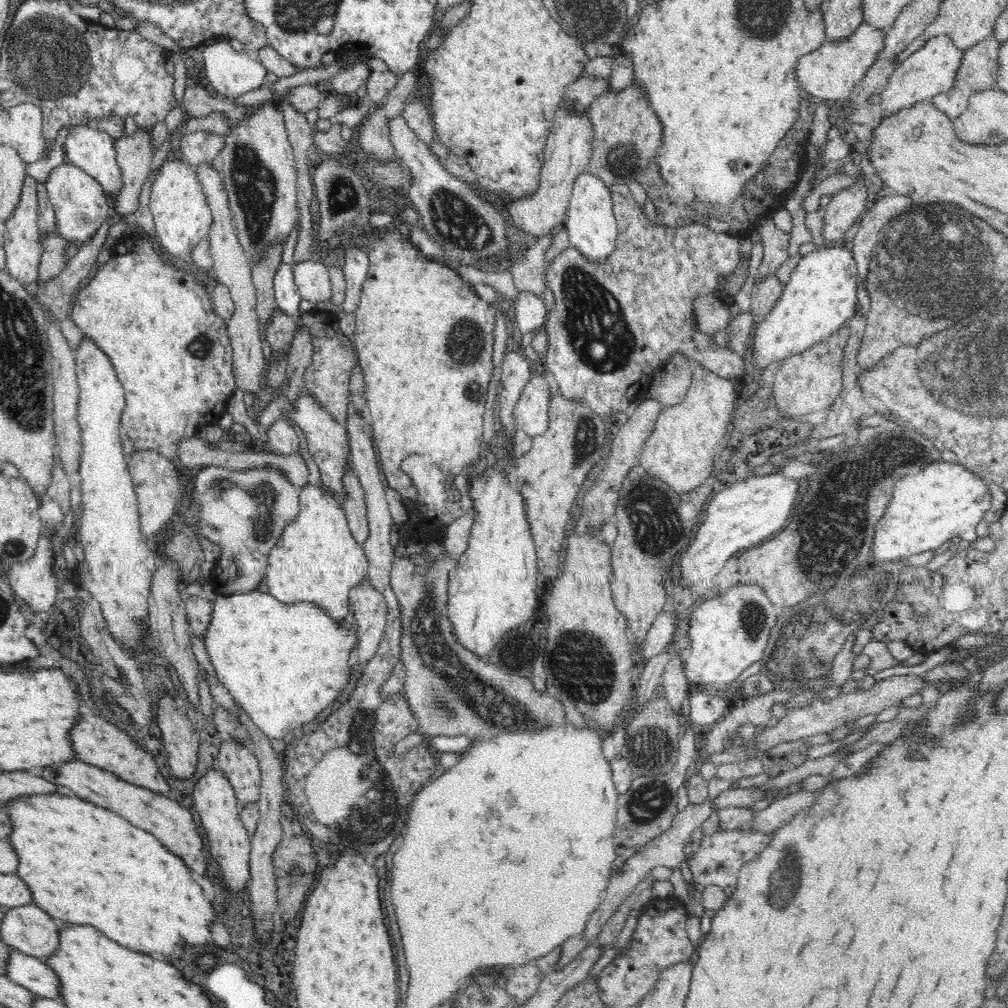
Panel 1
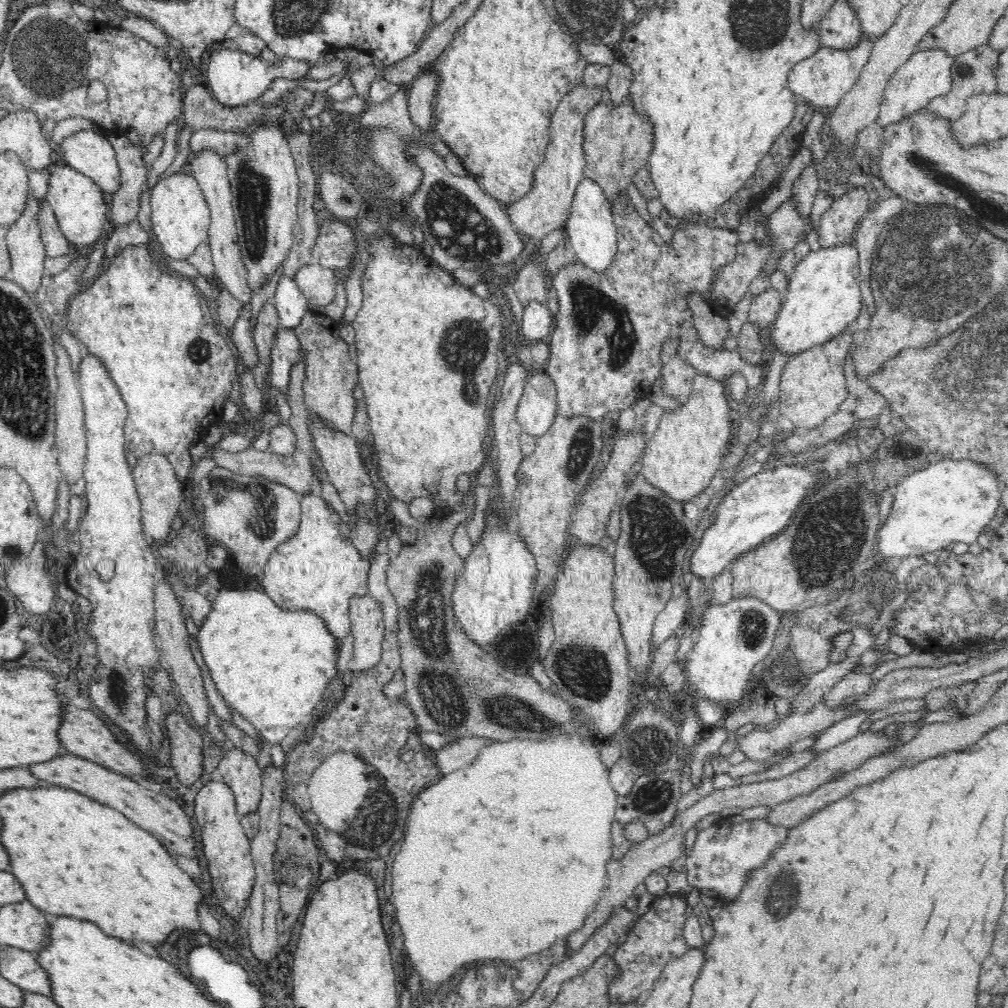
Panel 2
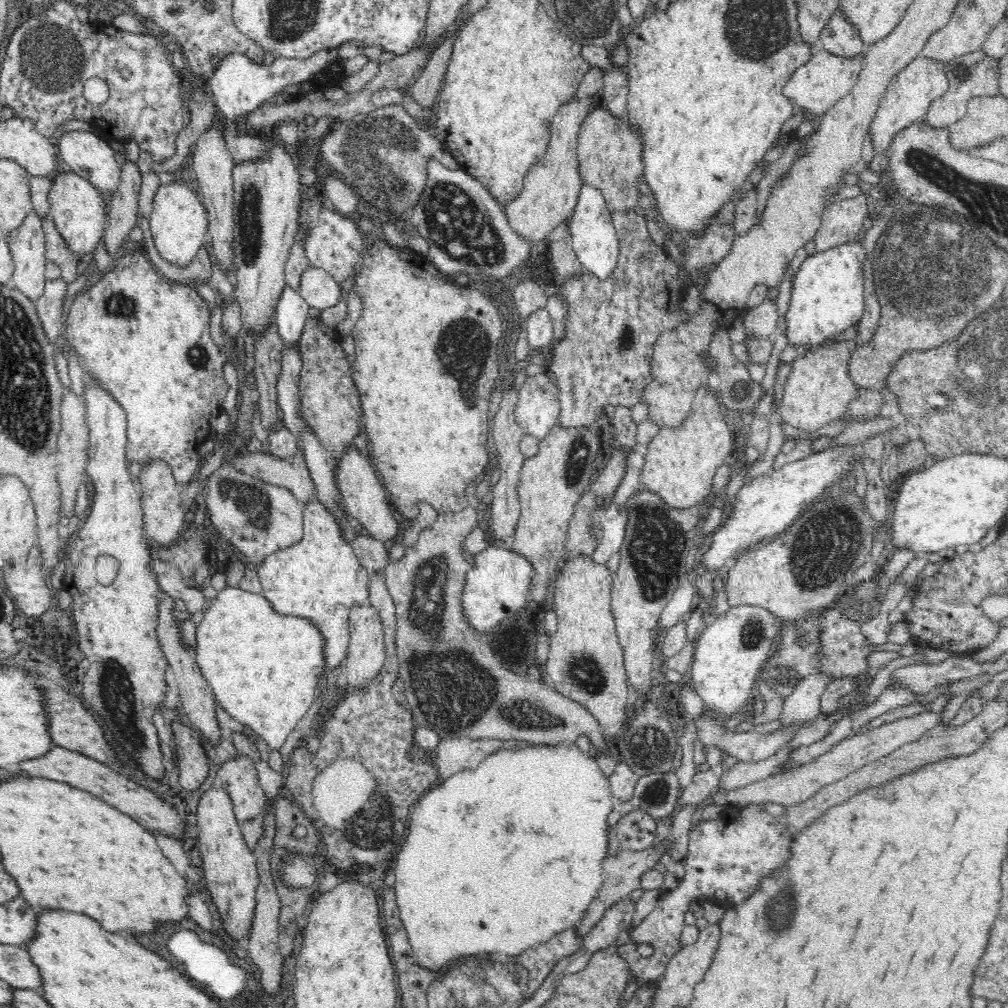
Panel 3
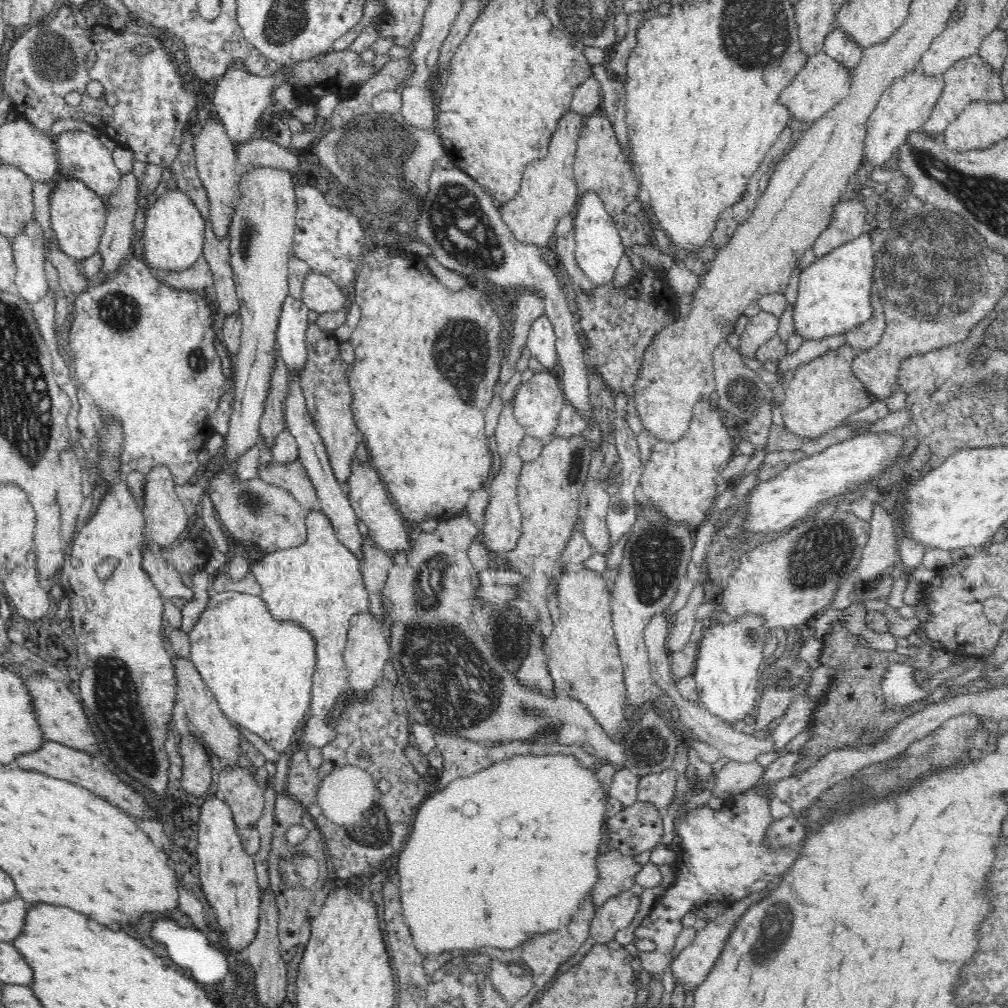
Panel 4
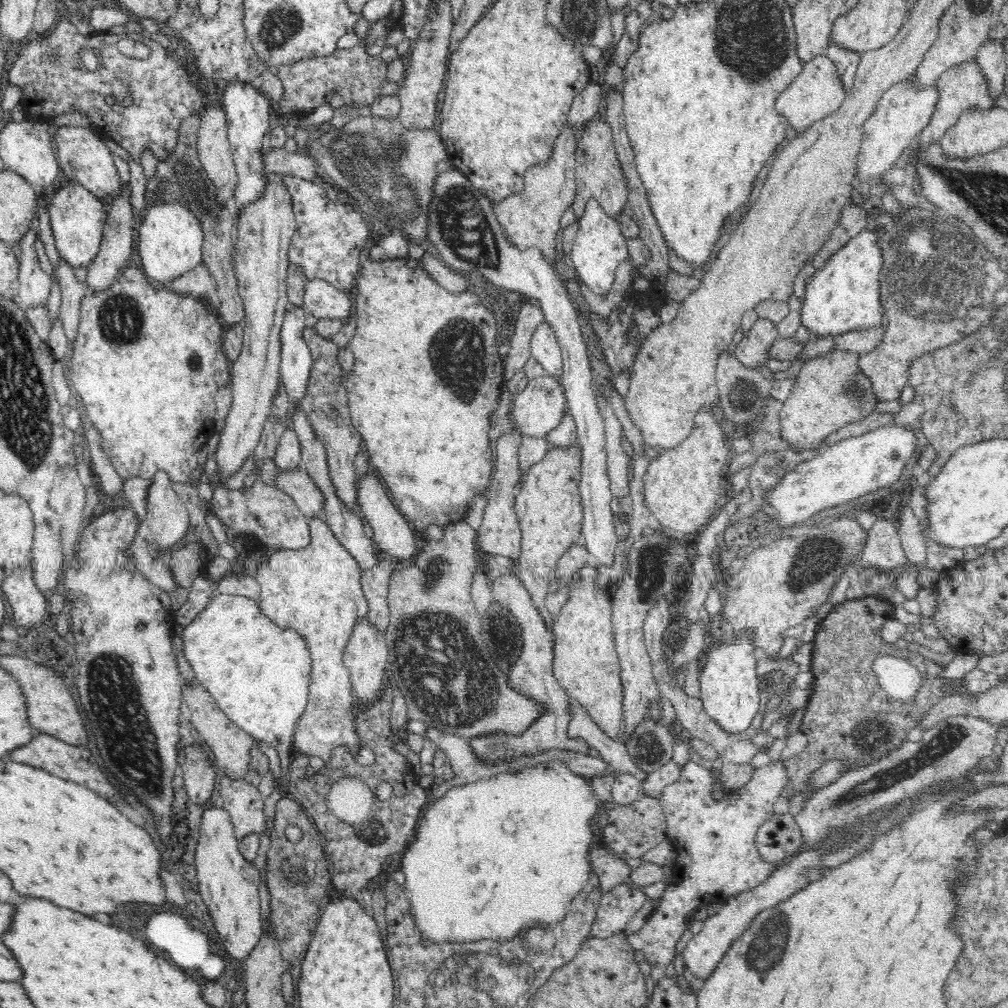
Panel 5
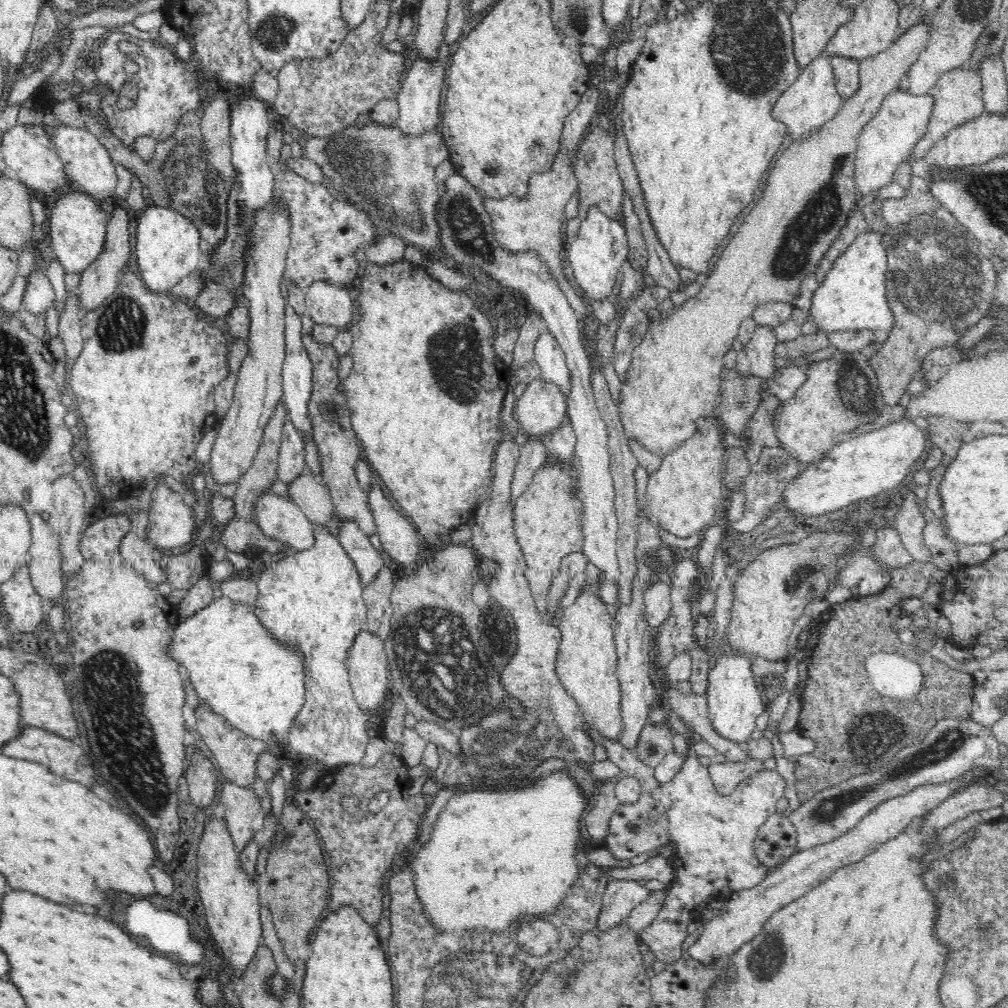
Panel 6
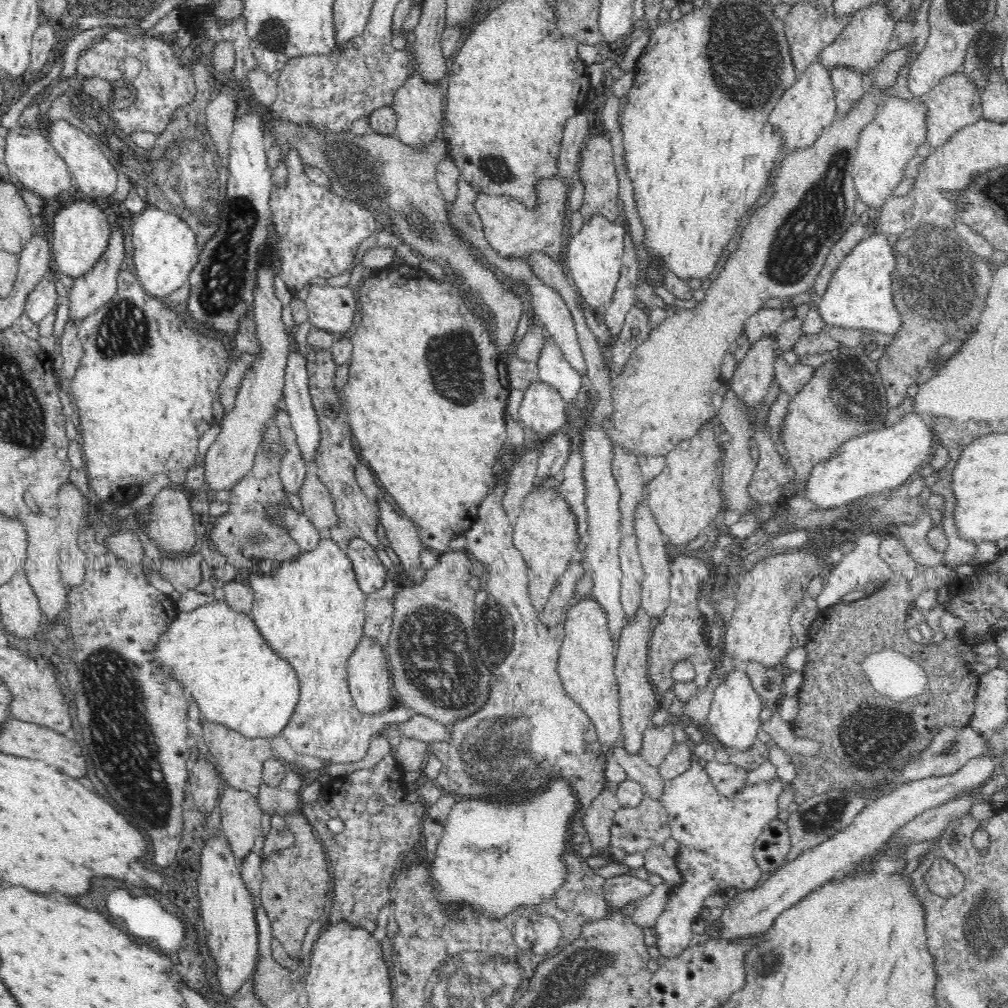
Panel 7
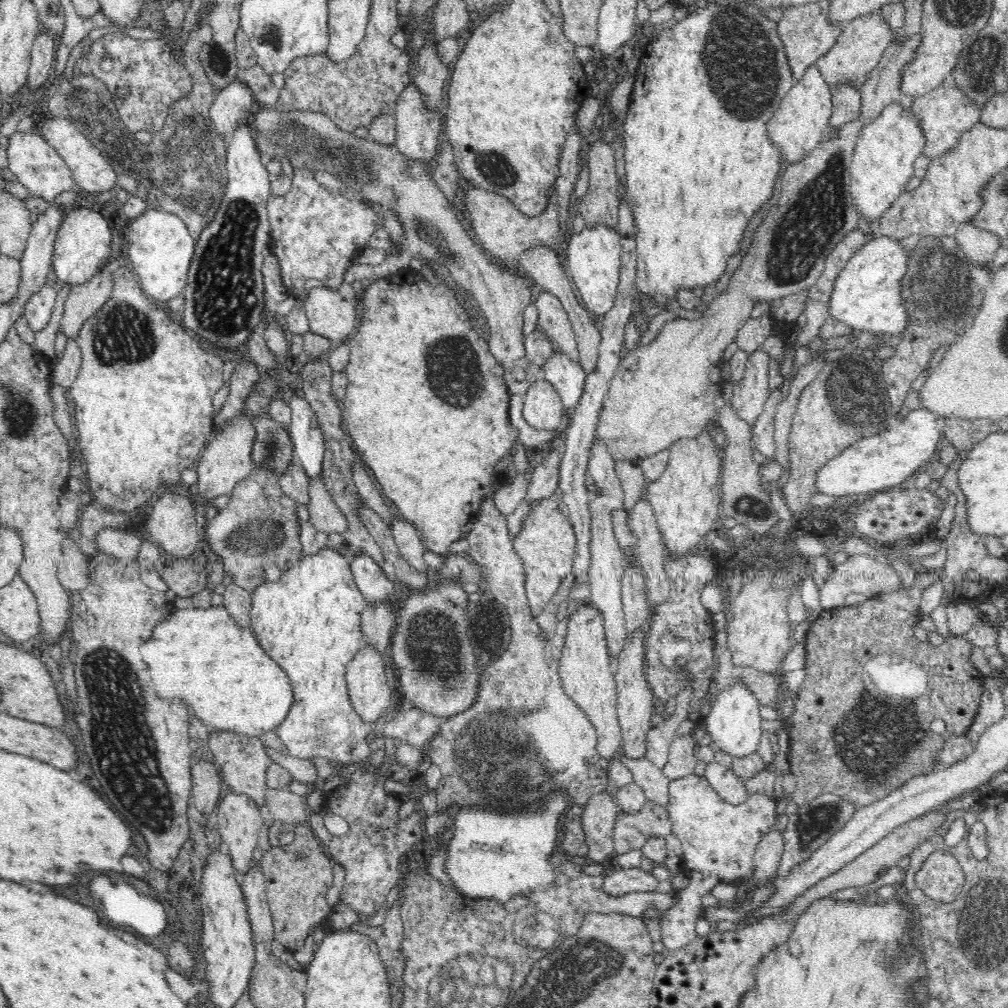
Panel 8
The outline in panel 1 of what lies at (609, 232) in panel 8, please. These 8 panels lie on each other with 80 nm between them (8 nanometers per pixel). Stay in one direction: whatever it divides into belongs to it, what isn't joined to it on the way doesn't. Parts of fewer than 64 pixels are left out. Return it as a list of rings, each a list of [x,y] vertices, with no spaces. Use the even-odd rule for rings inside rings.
[[[588,173],[580,174],[572,189],[570,204],[567,208],[567,220],[564,224],[569,234],[569,242],[576,248],[580,256],[594,263],[605,261],[615,249],[619,226],[612,212],[610,189],[596,176]]]

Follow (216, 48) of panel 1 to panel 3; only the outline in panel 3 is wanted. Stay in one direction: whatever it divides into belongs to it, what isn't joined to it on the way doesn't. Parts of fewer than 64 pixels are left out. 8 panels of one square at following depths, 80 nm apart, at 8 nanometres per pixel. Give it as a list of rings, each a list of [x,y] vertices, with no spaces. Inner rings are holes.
[[[330,46],[316,52],[309,59],[281,59],[277,58],[271,66],[258,65],[240,53],[226,55],[220,66],[209,76],[208,83],[212,89],[212,96],[216,100],[216,108],[226,118],[225,124],[229,126],[230,133],[246,133],[241,131],[239,124],[246,120],[247,116],[254,112],[260,105],[271,102],[277,98],[281,90],[288,84],[299,84],[309,80],[312,74],[322,70],[328,62],[336,59],[338,47]]]

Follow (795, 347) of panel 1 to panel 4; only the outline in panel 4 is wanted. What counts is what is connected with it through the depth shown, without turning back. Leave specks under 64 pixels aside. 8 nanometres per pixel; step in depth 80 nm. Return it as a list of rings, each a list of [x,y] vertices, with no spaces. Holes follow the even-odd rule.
[[[868,227],[862,234],[815,259],[799,274],[798,297],[793,306],[794,331],[804,339],[820,340],[826,336],[843,334],[873,318],[871,292],[875,269],[874,235]]]

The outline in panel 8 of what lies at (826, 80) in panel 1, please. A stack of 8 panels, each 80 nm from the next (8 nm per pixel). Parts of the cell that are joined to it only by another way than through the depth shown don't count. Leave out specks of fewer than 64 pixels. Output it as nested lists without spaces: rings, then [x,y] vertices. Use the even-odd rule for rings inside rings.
[[[812,65],[806,69],[804,76],[794,84],[792,90],[784,96],[778,110],[768,120],[768,139],[779,149],[785,163],[800,164],[827,137],[831,114],[830,88],[822,79],[818,67]]]

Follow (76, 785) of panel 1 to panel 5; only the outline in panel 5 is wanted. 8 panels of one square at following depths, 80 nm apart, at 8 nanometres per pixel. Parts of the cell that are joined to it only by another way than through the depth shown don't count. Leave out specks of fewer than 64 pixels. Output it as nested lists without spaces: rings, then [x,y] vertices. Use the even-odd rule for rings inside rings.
[[[36,731],[32,736],[34,736],[34,738],[30,738],[28,744],[20,744],[16,750],[12,750],[12,752],[8,754],[8,756],[10,756],[9,759],[21,762],[22,764],[29,764],[36,768],[42,768],[58,778],[84,785],[94,792],[97,792],[99,796],[104,799],[120,798],[120,796],[122,796],[120,790],[116,790],[116,788],[108,782],[108,778],[100,772],[98,764],[94,762],[94,756],[92,756],[92,762],[90,762],[90,752],[88,752],[86,746],[68,744],[67,742],[58,740],[54,736],[39,731]]]

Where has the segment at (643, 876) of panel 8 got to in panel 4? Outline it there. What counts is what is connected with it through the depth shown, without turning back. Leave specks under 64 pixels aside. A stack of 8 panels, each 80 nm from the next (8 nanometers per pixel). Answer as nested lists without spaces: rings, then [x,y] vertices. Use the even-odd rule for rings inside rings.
[[[622,890],[613,897],[608,897],[604,904],[600,904],[600,908],[596,911],[596,916],[592,919],[589,930],[589,937],[585,941],[585,945],[580,947],[580,950],[567,962],[564,963],[558,970],[564,972],[576,964],[584,952],[598,942],[610,942],[614,939],[614,935],[618,930],[626,928],[633,919],[636,918],[636,913],[640,908],[640,897],[634,892]]]

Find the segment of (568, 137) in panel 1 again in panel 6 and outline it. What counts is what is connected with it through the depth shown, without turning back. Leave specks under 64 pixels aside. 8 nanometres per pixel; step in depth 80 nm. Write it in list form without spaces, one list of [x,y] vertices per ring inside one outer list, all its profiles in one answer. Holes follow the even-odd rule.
[[[560,150],[554,166],[552,166],[552,172],[532,174],[527,197],[523,199],[514,196],[500,199],[484,197],[482,205],[484,211],[490,216],[492,232],[496,241],[500,243],[500,247],[510,253],[536,251],[540,263],[548,269],[552,279],[558,281],[558,285],[574,313],[587,319],[592,315],[589,304],[576,295],[563,274],[561,265],[566,245],[564,226],[567,218],[564,208],[566,208],[572,192],[578,187],[573,164],[569,160],[569,156]]]

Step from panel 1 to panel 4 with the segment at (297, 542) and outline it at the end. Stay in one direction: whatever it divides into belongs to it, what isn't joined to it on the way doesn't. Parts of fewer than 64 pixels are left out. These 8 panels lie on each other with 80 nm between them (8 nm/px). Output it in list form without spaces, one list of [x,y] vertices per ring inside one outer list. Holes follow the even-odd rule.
[[[319,509],[308,511],[305,517],[307,526],[307,539],[304,544],[296,548],[289,548],[271,553],[263,553],[263,559],[252,563],[250,571],[254,573],[258,584],[261,586],[261,599],[266,603],[268,611],[277,621],[292,621],[297,626],[310,632],[314,638],[316,652],[316,667],[312,680],[310,709],[301,727],[298,729],[296,739],[302,741],[314,752],[322,750],[337,735],[337,720],[333,712],[337,702],[346,700],[349,688],[348,672],[343,653],[347,644],[347,634],[352,616],[368,610],[368,593],[362,581],[360,560],[352,551],[344,546],[334,534],[330,519]]]

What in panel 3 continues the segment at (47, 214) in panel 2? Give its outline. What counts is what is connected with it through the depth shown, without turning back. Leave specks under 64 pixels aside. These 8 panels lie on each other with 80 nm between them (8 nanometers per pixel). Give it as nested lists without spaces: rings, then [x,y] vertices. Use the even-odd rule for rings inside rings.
[[[51,216],[41,222],[45,232],[45,253],[47,260],[58,266],[61,270],[60,278],[65,284],[73,283],[80,275],[78,274],[78,262],[76,254],[66,247],[65,240],[56,230]]]

